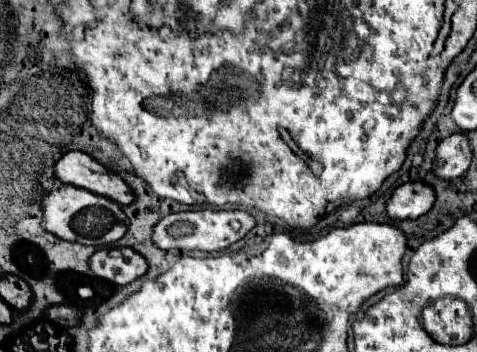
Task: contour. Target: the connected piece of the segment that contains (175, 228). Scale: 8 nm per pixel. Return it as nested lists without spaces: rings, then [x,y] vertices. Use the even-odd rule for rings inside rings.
[[[194,210],[194,212],[174,212],[164,216],[152,232],[152,244],[162,250],[202,250],[202,252],[216,252],[224,250],[236,240],[240,240],[248,230],[252,230],[256,220],[242,210]],[[232,222],[240,224],[240,230],[232,228]]]

